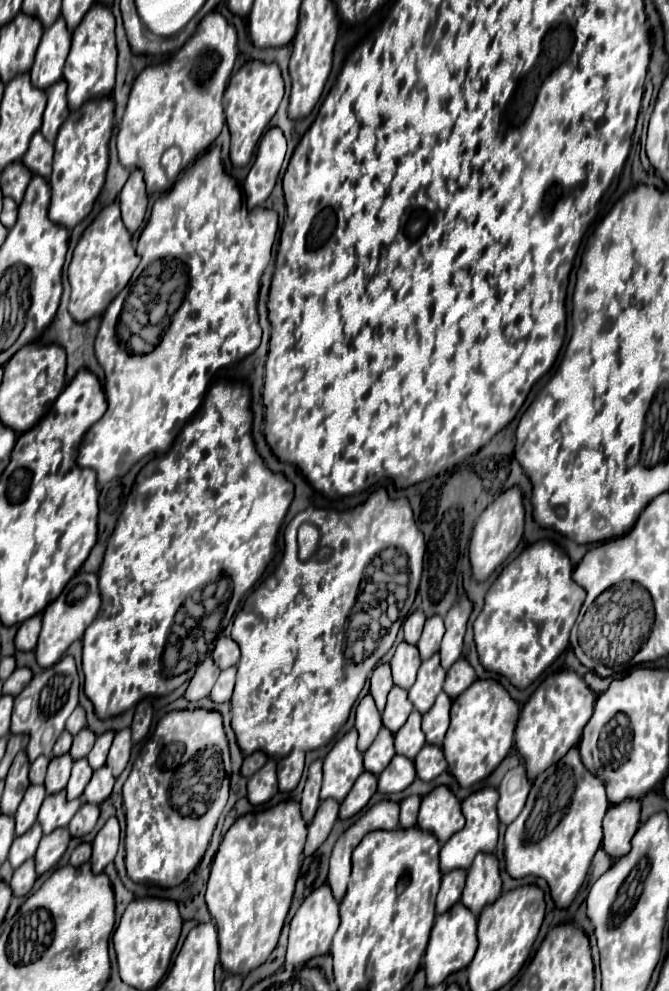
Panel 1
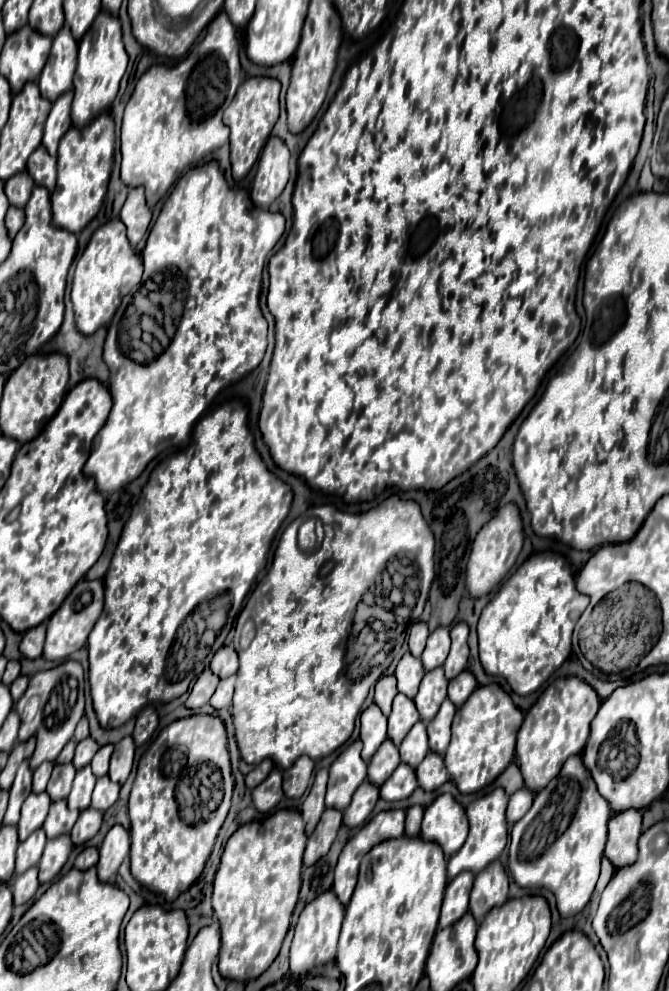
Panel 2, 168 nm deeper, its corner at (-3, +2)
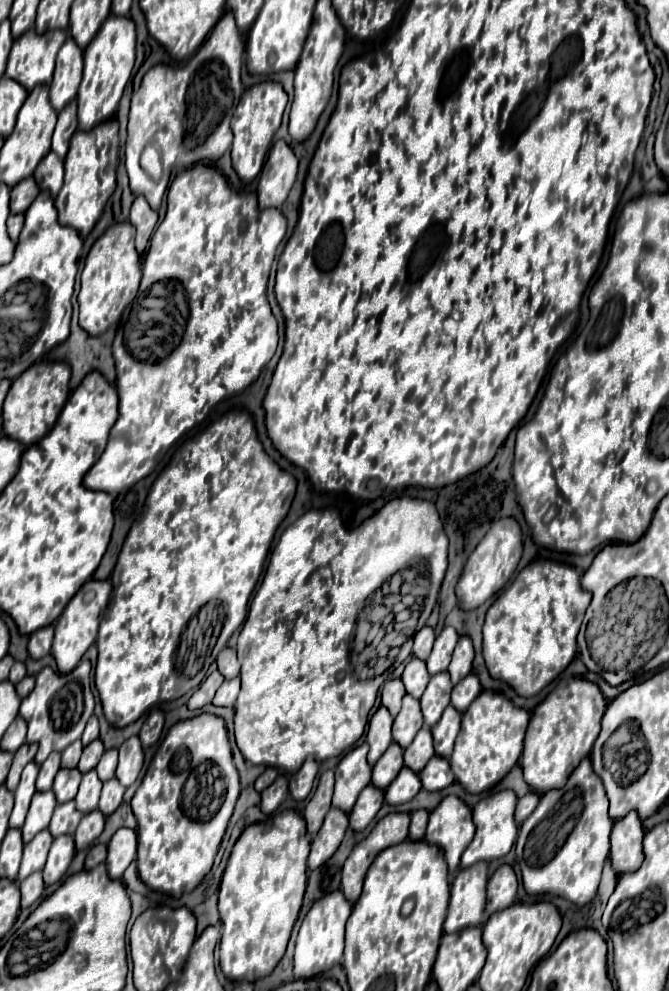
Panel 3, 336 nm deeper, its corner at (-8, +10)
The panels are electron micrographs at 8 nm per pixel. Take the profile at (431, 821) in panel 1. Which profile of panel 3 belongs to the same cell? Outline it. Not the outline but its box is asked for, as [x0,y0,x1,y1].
[425,796,475,878]

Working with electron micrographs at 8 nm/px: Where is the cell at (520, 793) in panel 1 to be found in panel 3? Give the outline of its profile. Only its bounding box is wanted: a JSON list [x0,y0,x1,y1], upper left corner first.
[515,792,539,824]

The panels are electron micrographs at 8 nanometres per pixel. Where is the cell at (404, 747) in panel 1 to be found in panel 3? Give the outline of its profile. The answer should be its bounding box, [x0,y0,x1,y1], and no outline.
[403,726,435,774]

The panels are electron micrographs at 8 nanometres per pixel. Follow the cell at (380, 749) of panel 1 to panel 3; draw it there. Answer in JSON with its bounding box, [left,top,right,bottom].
[373,742,403,790]

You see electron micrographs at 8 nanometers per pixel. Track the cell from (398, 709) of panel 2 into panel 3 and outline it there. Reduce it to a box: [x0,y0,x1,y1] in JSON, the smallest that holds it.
[393,694,423,748]

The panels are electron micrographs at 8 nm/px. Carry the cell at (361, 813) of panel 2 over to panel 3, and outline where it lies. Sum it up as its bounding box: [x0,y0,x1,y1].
[349,784,383,832]

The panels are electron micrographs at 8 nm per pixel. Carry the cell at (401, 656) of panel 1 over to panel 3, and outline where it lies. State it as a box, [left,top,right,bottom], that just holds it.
[401,658,429,698]

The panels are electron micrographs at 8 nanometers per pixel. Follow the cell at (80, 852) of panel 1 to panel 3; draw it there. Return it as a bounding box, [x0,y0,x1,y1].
[85,844,107,870]

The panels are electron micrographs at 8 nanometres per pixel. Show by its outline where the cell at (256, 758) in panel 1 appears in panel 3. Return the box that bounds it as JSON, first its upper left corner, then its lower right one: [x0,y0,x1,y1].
[255,768,279,792]

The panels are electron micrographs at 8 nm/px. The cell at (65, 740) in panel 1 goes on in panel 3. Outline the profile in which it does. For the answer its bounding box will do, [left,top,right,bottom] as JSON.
[61,740,83,768]

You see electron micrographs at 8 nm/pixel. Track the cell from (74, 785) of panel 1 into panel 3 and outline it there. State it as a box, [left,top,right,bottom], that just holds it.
[75,770,101,814]

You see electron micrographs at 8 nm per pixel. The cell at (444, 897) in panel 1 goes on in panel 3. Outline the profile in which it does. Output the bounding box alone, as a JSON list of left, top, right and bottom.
[443,862,489,934]

